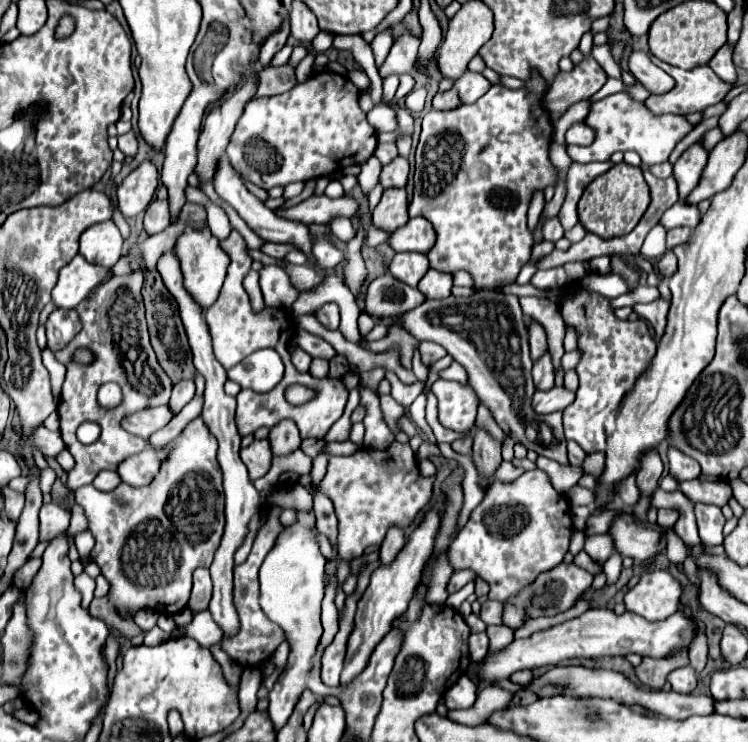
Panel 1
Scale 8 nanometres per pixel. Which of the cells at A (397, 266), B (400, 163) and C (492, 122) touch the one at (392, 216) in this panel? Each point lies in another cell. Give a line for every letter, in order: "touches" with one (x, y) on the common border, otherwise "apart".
A: apart
B: touches (395, 186)
C: touches (407, 211)

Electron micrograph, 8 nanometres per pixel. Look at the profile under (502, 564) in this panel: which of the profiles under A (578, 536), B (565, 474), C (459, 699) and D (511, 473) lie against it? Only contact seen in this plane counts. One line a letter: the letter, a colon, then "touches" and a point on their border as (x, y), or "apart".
A: touches (570, 539)
B: touches (550, 482)
C: apart
D: touches (511, 481)

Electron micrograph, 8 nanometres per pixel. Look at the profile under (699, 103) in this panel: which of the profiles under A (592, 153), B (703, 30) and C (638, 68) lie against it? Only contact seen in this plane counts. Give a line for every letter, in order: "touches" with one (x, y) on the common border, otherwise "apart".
A: touches (661, 114)
B: touches (676, 66)
C: touches (665, 72)

